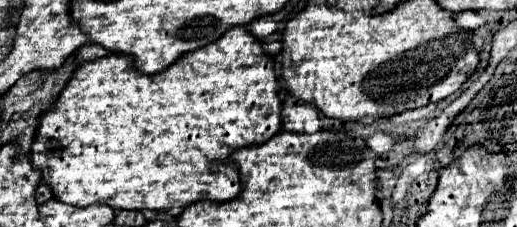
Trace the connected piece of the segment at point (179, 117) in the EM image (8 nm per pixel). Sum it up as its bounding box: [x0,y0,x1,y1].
[30,27,282,211]

